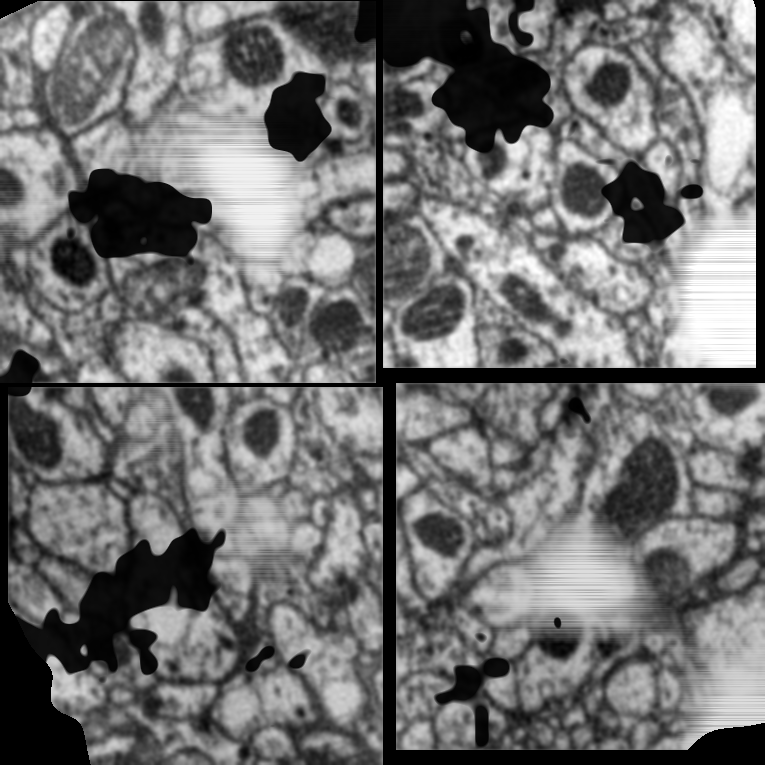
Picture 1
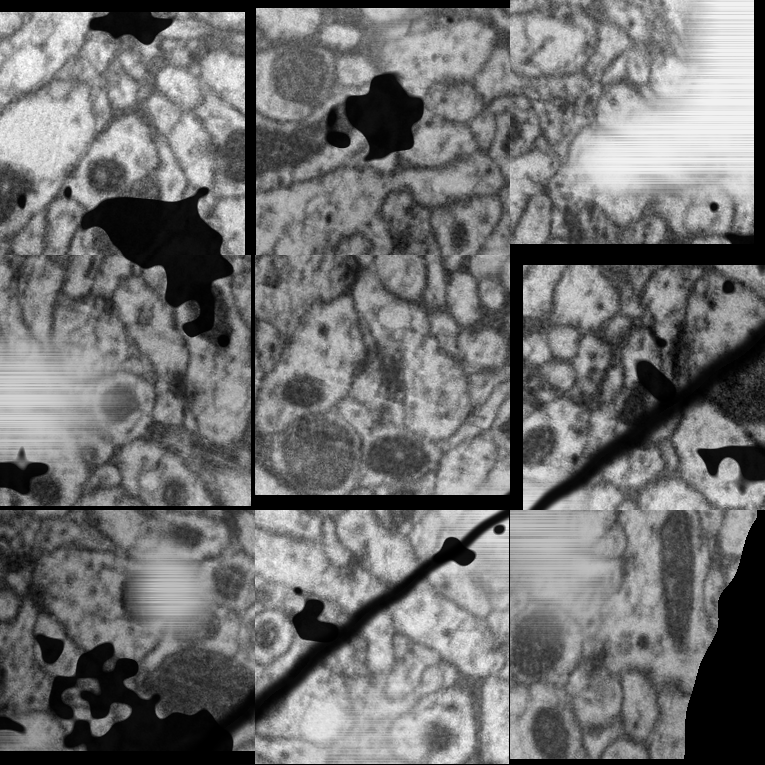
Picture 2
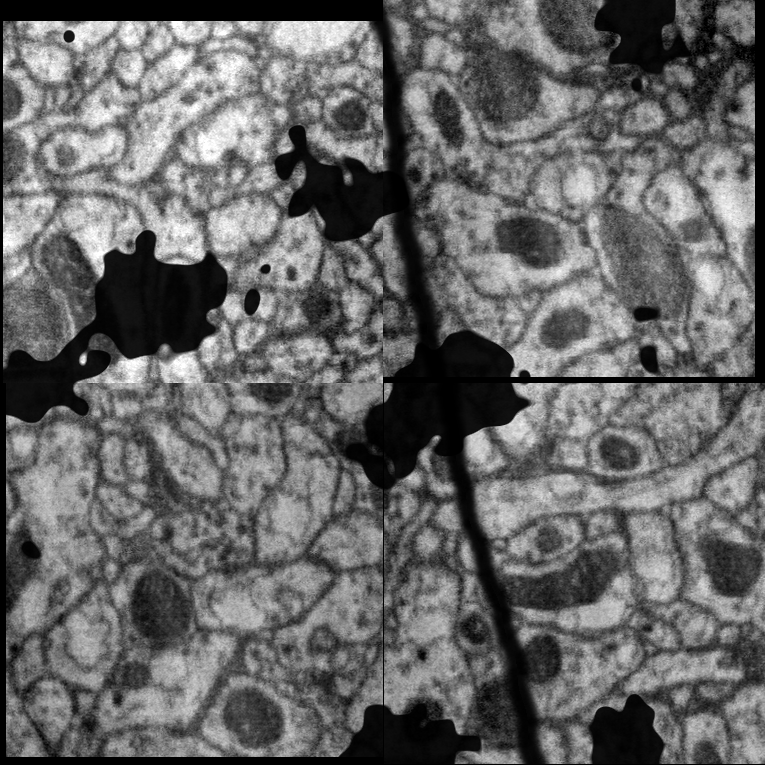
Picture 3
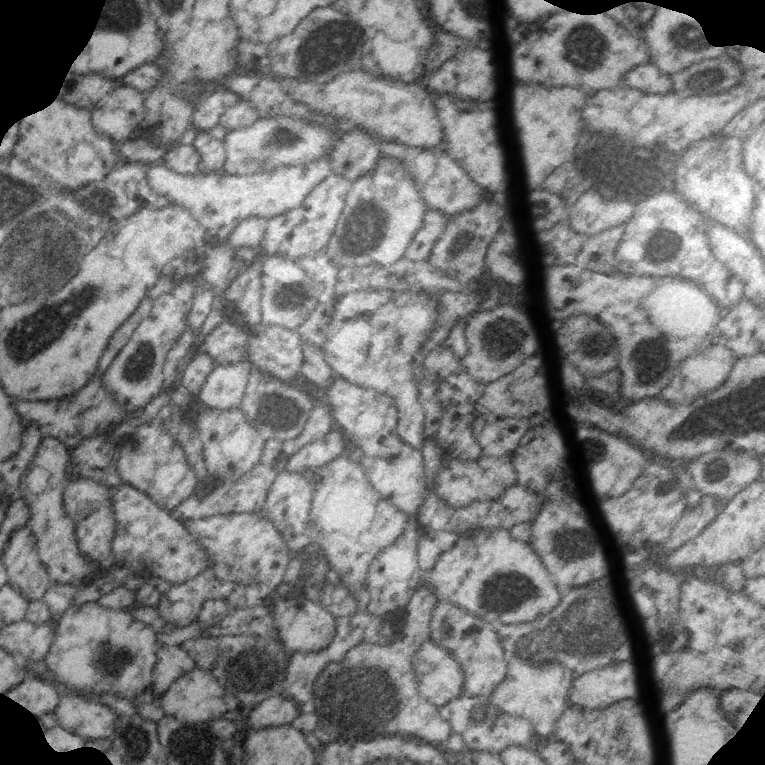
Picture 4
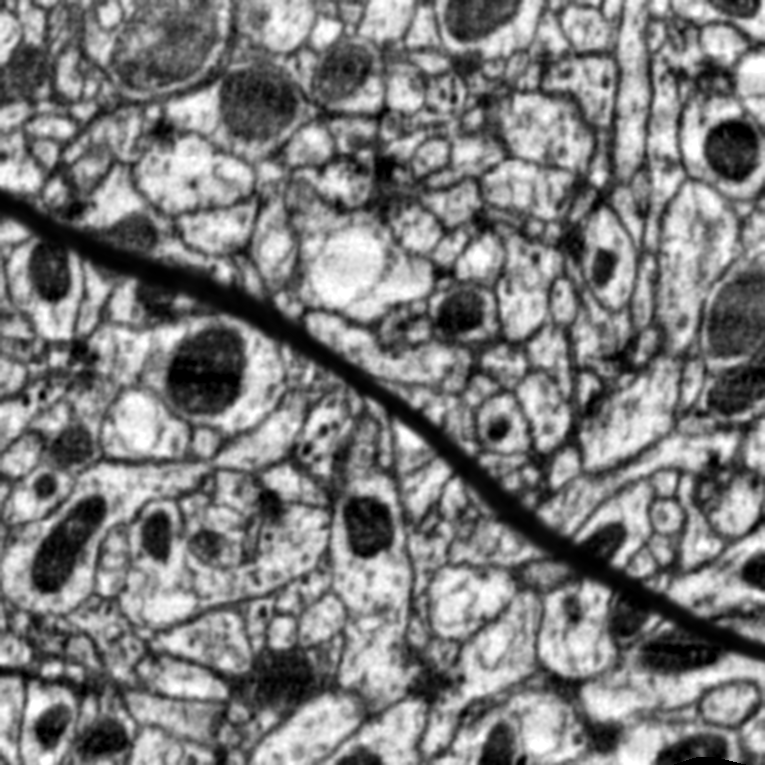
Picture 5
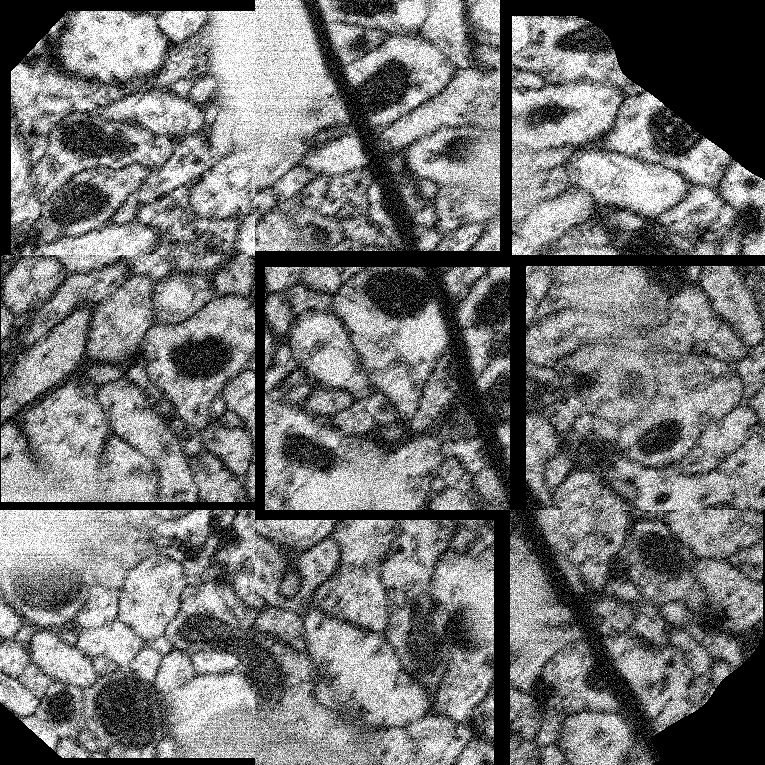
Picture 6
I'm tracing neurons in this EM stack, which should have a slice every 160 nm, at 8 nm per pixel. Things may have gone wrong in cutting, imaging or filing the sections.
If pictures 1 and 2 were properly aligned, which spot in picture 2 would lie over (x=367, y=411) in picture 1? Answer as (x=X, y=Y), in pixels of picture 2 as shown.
(x=425, y=374)

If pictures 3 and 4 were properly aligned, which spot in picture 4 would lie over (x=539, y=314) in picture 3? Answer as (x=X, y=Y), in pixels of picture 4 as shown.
(x=531, y=531)

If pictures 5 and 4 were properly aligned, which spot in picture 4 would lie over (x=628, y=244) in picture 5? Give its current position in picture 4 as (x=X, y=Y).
(x=101, y=376)

